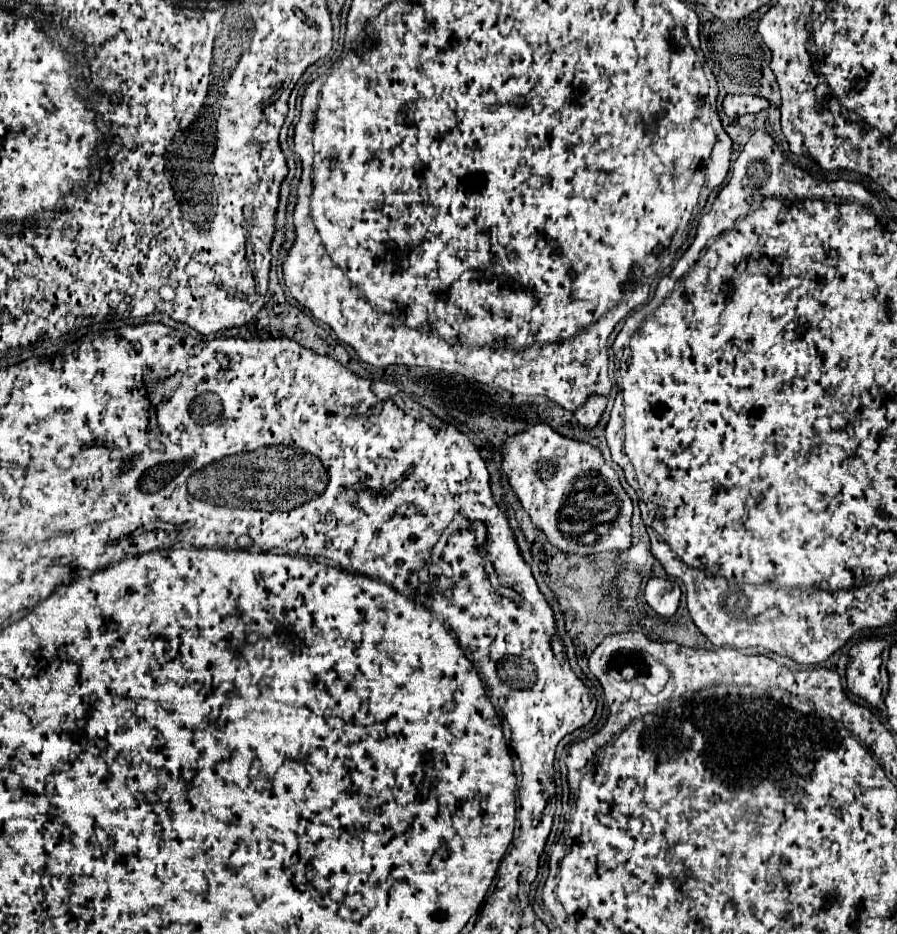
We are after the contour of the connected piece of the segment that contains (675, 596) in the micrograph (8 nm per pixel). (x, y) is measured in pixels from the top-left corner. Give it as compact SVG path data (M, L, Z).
M653 577L647 581L645 601L649 603L649 607L653 607L663 617L675 615L675 611L679 607L679 595L681 595L679 585L669 579Z

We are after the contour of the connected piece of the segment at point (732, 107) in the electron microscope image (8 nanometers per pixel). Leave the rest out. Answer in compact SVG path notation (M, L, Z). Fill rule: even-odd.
M727 95L723 111L727 117L741 117L745 113L759 113L769 107L769 101L757 95Z

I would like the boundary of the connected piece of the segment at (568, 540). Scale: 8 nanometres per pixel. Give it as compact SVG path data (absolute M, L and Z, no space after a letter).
M535 423L521 433L511 435L501 445L503 471L509 479L513 493L519 503L531 517L531 523L539 527L539 531L547 537L547 541L563 553L575 555L595 555L603 551L625 551L631 547L631 513L633 503L621 481L617 471L605 463L603 453L585 443L559 435L547 423Z

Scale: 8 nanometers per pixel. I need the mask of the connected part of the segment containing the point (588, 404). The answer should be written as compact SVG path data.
M593 395L593 397L589 397L589 401L585 401L585 405L581 405L581 409L575 411L575 419L585 429L593 429L605 411L605 405L607 405L605 395Z

